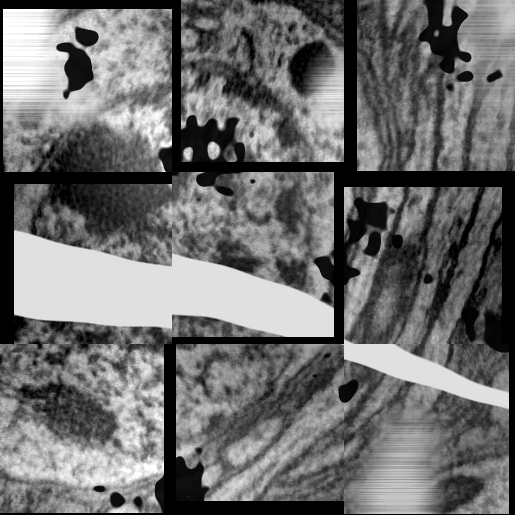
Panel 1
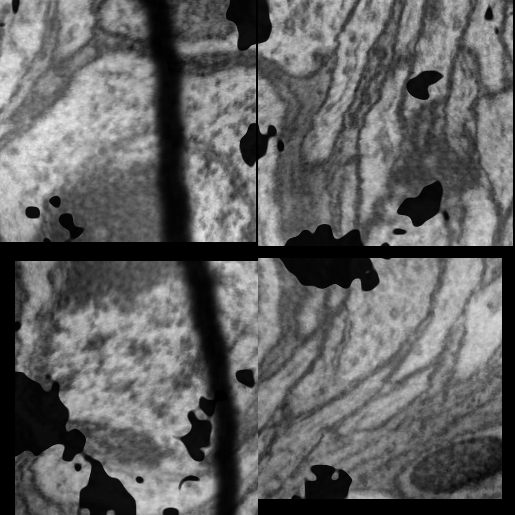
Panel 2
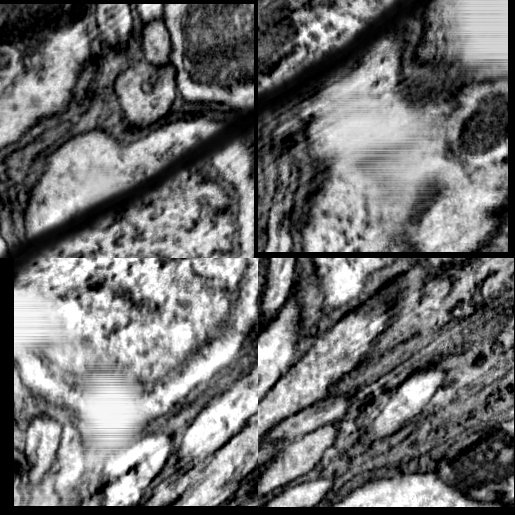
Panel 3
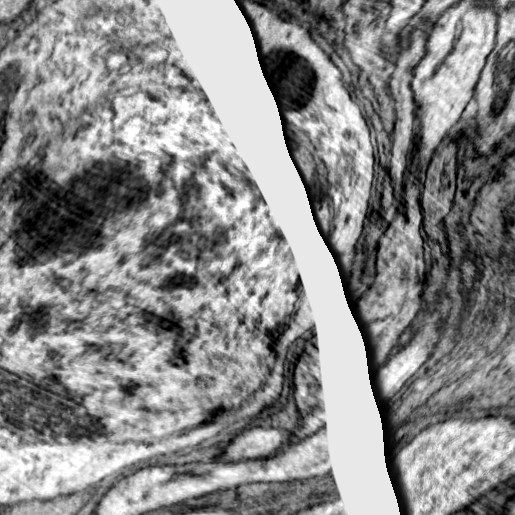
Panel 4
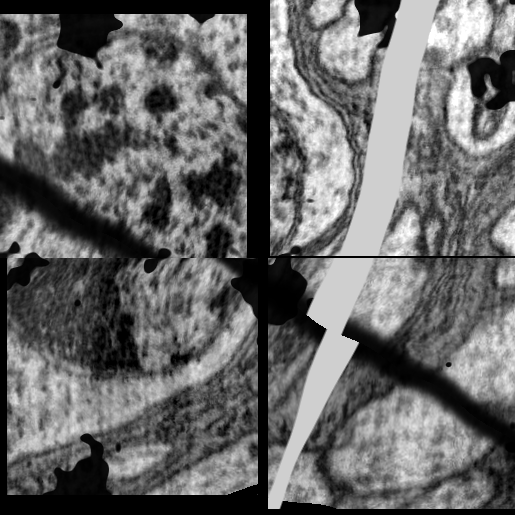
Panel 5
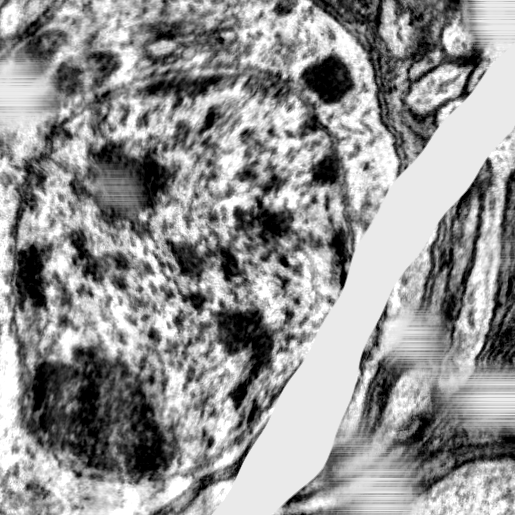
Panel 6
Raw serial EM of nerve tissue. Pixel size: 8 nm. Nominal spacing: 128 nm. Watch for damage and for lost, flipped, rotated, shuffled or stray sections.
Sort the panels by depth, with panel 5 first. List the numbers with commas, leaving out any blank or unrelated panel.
5, 6, 4, 1, 2, 3

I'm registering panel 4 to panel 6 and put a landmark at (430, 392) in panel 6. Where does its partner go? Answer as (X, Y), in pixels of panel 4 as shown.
(386, 363)

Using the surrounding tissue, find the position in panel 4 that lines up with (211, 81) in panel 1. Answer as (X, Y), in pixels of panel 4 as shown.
(159, 107)

